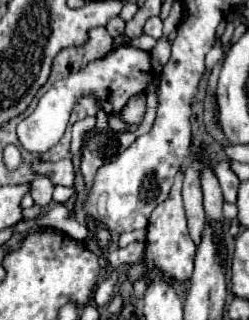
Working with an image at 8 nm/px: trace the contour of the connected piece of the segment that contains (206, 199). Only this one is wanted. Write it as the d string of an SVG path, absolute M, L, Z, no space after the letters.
M207 168L201 174L201 190L203 190L203 204L205 204L205 214L209 220L223 220L221 206L223 206L223 196L219 182L213 174L211 168Z

